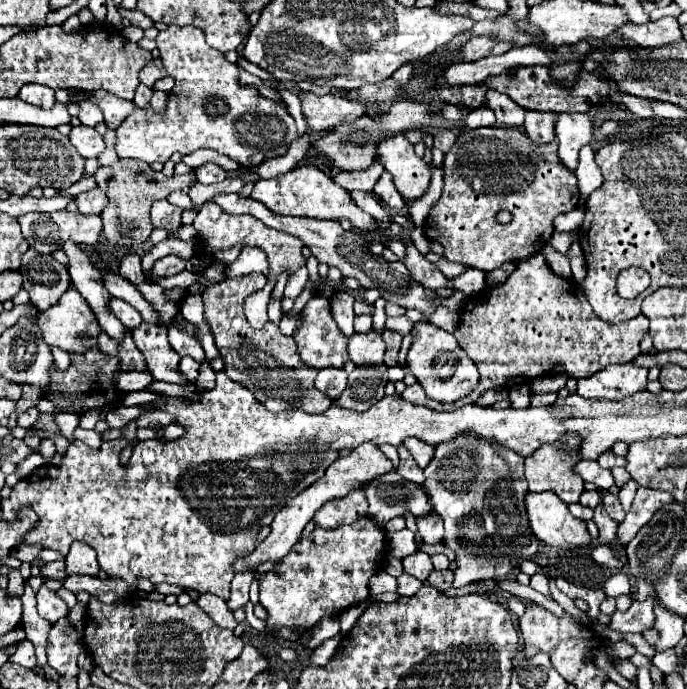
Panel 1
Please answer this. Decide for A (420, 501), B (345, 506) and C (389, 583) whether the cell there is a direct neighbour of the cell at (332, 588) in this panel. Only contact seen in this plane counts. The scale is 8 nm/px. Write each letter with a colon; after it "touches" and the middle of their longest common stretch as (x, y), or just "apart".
A: touches (374, 522)
B: touches (341, 525)
C: touches (370, 578)

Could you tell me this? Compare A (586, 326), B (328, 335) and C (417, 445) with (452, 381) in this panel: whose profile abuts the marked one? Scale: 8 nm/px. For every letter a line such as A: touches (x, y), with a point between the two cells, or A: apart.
A: touches (470, 392)
B: apart
C: apart

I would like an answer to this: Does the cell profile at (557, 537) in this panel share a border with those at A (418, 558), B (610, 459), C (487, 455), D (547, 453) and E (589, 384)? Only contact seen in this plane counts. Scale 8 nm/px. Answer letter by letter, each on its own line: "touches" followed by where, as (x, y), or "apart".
A: apart
B: apart
C: touches (528, 521)
D: touches (550, 491)
E: apart

